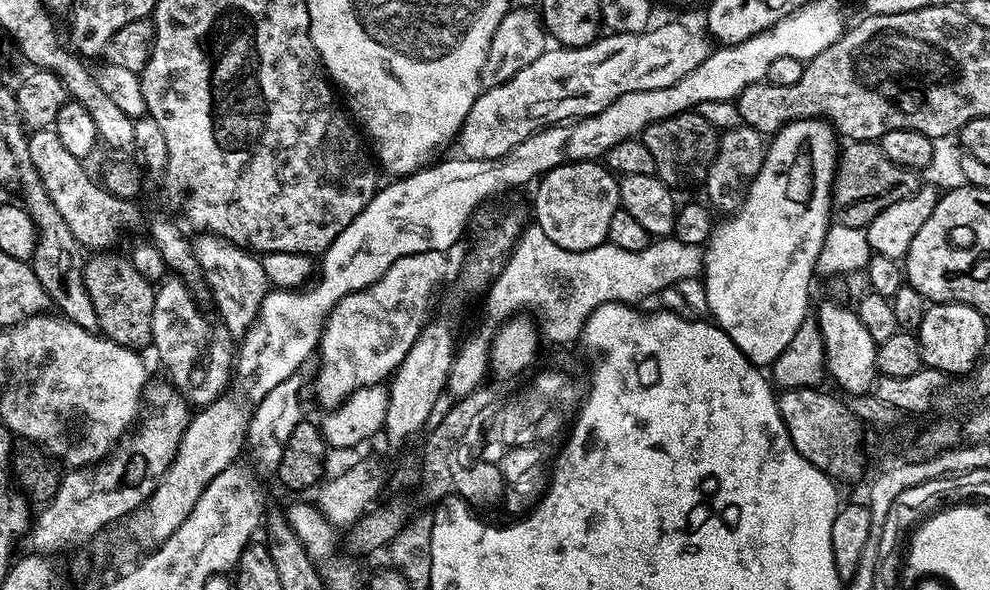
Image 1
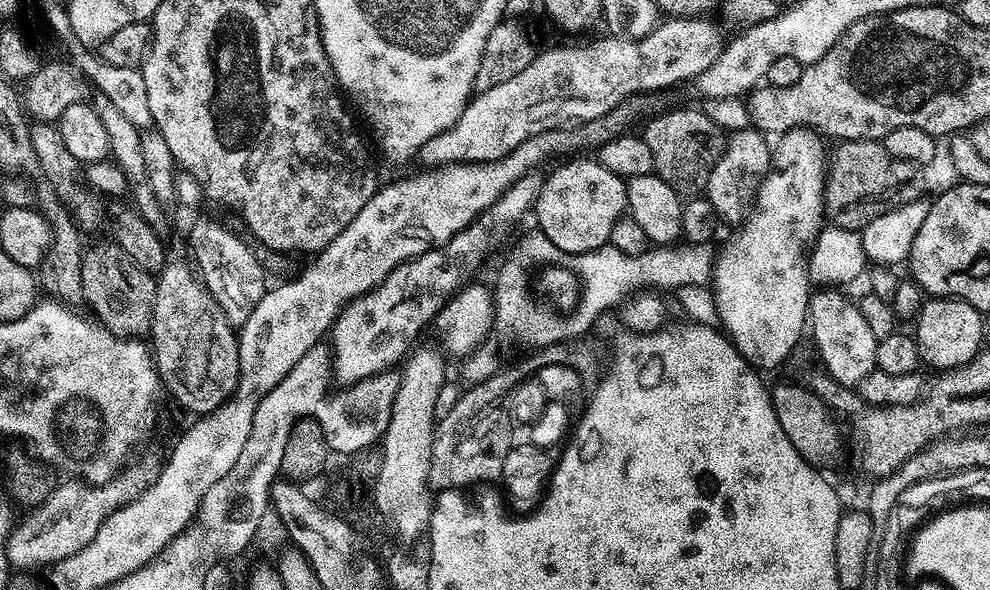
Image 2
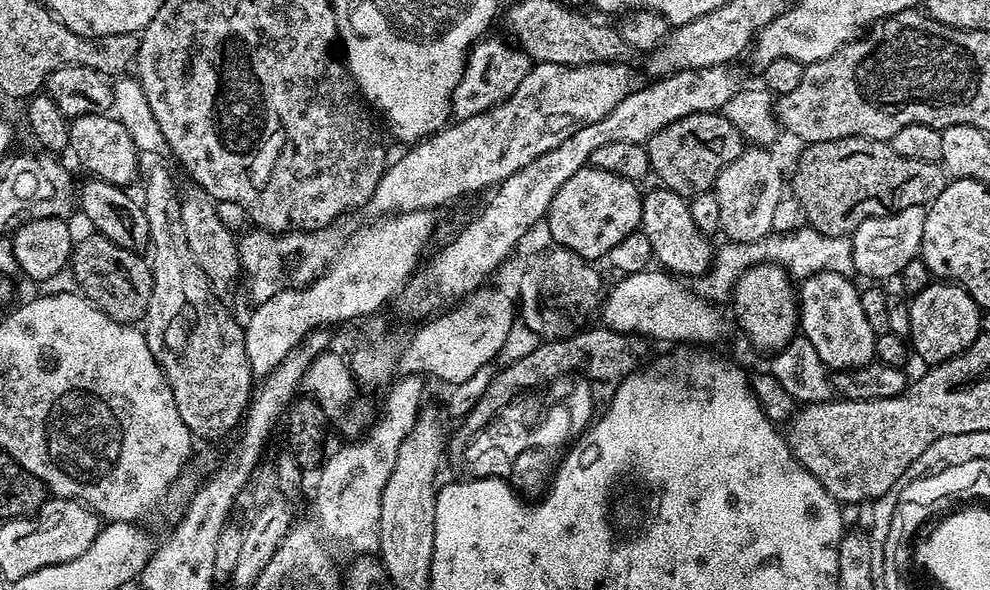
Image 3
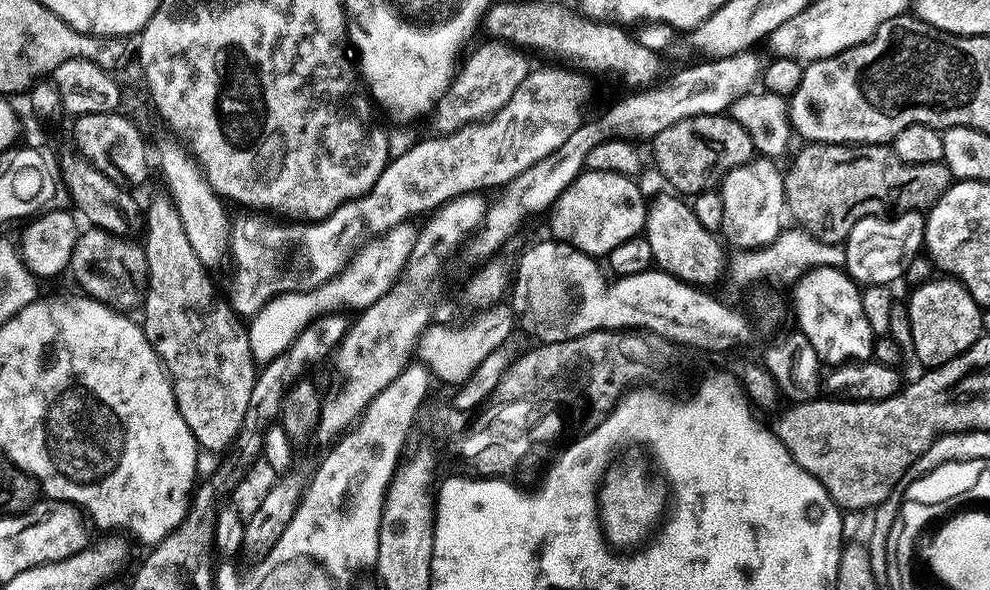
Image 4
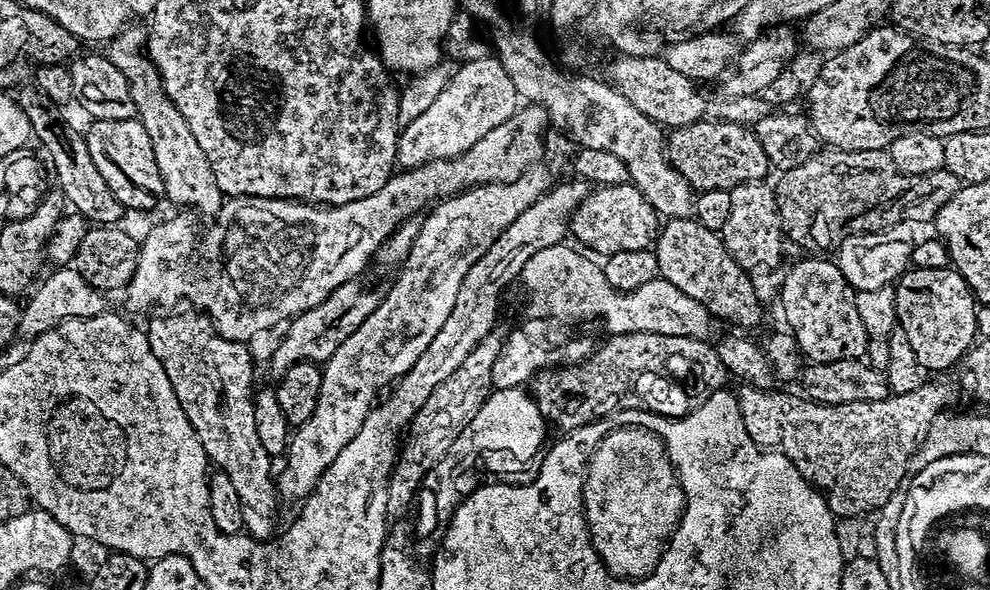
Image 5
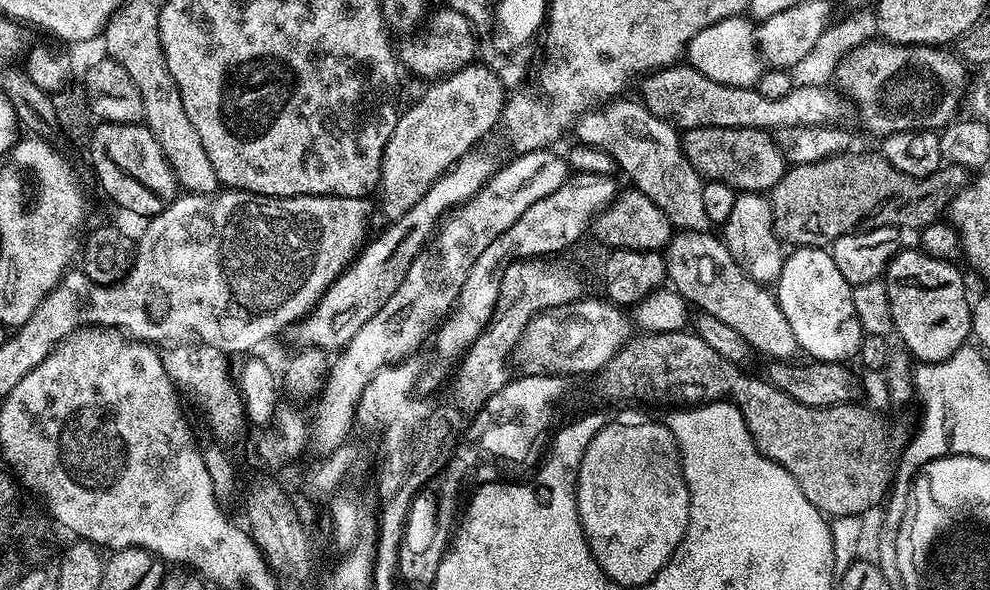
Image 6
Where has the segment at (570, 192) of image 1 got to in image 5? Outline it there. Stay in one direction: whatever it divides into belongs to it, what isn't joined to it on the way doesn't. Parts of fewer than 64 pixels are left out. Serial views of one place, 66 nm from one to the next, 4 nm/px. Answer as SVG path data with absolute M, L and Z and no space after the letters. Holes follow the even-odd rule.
M630 182L593 187L587 198L574 210L570 225L571 239L577 245L588 250L593 248L605 257L618 250L652 248L657 235L658 217L654 206L650 206L650 202L646 202L643 194Z

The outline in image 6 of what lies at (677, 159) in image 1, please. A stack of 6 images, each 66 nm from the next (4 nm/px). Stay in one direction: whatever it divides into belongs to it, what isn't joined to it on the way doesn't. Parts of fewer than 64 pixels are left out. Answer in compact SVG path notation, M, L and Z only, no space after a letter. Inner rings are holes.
M690 128L683 133L682 143L690 166L694 166L694 170L705 181L727 184L729 188L740 192L767 193L786 171L783 150L763 128Z

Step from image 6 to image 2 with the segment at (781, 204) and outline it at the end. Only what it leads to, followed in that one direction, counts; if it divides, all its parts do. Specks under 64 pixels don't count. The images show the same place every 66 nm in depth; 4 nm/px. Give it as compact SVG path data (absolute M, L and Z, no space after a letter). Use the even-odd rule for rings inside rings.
M840 140L837 148L830 152L830 159L826 164L824 177L824 214L835 227L863 229L870 223L887 212L893 212L895 208L906 206L910 202L921 199L925 193L926 176L925 169L914 162L906 162L902 158L894 158L885 150L879 140Z

